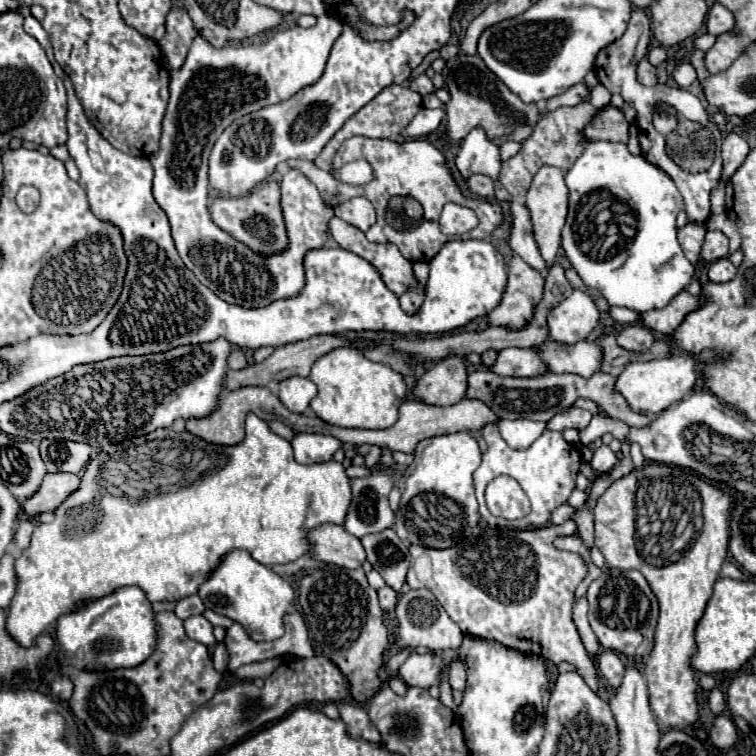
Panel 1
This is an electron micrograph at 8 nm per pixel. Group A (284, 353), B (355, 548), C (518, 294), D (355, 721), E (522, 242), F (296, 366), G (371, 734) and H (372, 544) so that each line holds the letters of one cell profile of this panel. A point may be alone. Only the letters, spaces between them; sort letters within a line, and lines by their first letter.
A F
B
C
D G
E
H

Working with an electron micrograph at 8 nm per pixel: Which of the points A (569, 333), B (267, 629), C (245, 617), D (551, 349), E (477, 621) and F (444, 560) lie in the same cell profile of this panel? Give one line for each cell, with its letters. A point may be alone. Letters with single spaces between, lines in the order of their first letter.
A
B C
D
E F

